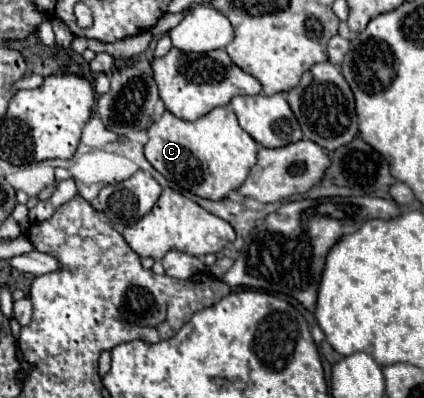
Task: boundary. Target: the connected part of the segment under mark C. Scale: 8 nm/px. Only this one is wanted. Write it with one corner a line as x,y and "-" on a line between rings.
230,106
214,108
196,122
186,122
164,112
162,118
148,128
148,136
150,140
144,146
146,160
178,188
208,200
224,200
230,192
238,190
256,164
260,150
258,142
240,128

